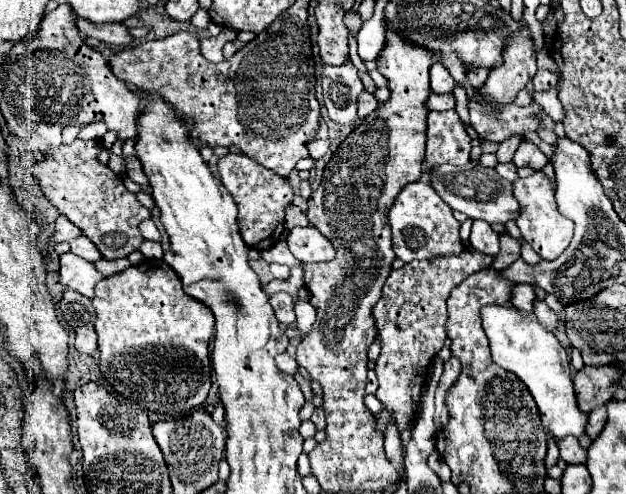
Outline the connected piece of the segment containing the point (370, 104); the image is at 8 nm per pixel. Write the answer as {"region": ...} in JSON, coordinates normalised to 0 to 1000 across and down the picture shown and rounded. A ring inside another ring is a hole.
{"region":[[[577,186],[577,194],[573,194],[573,223],[570,223],[577,239],[596,231],[602,223],[602,215],[605,215],[605,206],[596,194],[589,194],[589,186]]]}

